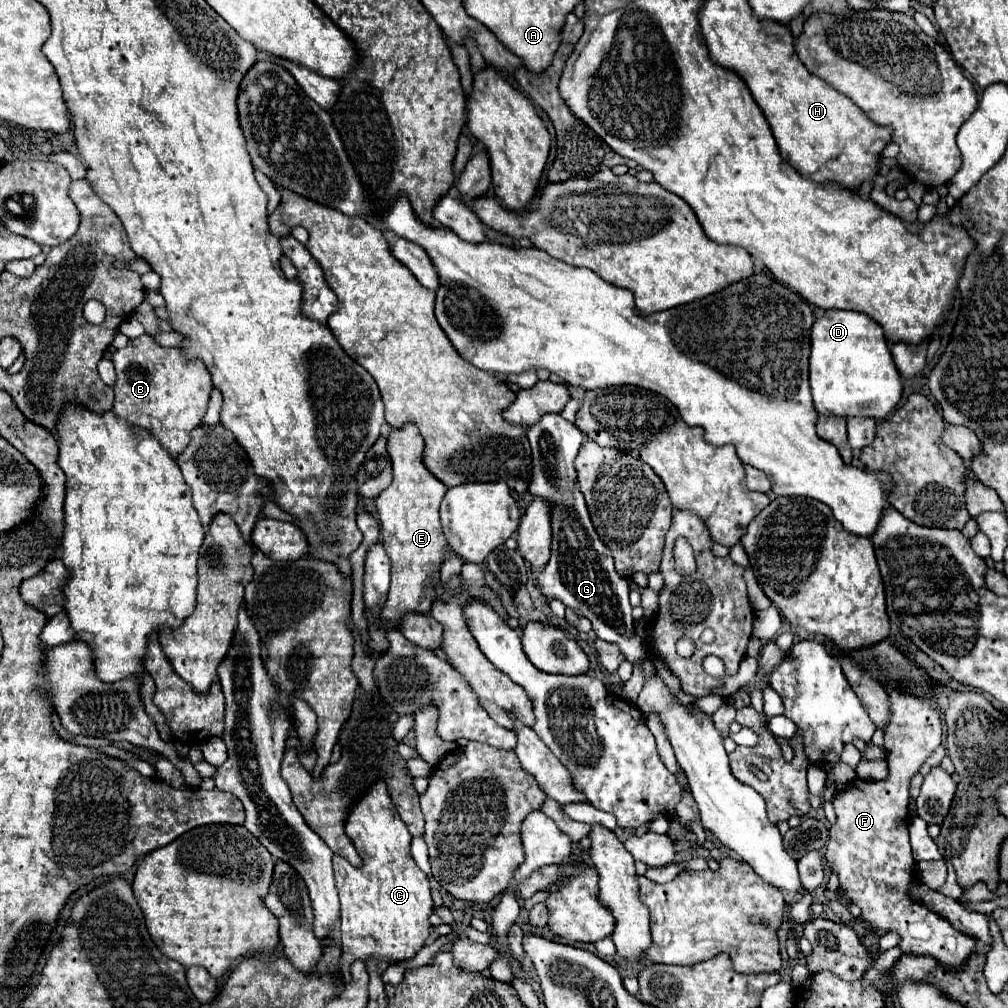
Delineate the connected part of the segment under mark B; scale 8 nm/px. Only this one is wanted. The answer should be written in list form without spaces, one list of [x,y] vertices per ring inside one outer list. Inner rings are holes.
[[[150,335],[130,339],[124,349],[112,355],[112,361],[118,375],[114,413],[126,423],[152,433],[172,457],[178,457],[188,447],[190,433],[202,423],[208,409],[212,379],[204,363],[184,359],[176,347],[164,349],[156,345]]]

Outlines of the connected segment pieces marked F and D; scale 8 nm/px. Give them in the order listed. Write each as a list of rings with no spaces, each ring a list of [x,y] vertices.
[[[890,691],[888,701],[892,707],[892,721],[888,721],[888,729],[884,729],[884,753],[890,767],[890,775],[886,781],[864,781],[854,779],[846,785],[844,791],[840,791],[834,797],[834,809],[836,809],[836,823],[830,827],[830,841],[826,849],[826,861],[832,871],[840,877],[840,889],[846,891],[852,903],[856,903],[862,909],[862,919],[880,931],[894,931],[902,937],[900,949],[908,955],[932,955],[938,963],[946,965],[948,969],[958,969],[972,953],[976,941],[960,931],[956,931],[946,919],[940,915],[928,911],[922,903],[918,903],[910,893],[908,885],[912,881],[912,869],[914,859],[910,851],[910,839],[908,839],[908,787],[914,773],[918,773],[924,759],[942,743],[942,719],[940,711],[926,703],[924,699],[916,699],[916,695],[900,695],[900,691]]]
[[[830,309],[814,321],[812,327],[812,353],[810,353],[810,387],[816,411],[820,415],[840,417],[872,417],[884,419],[902,399],[902,377],[896,371],[888,341],[882,327],[868,315],[856,311]]]

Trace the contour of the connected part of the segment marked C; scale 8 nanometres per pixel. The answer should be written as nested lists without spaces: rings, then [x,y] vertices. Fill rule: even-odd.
[[[378,781],[366,795],[352,807],[348,821],[346,821],[346,835],[352,839],[360,859],[364,861],[362,867],[352,867],[346,859],[334,857],[334,875],[336,875],[336,885],[340,893],[340,903],[342,903],[342,963],[340,963],[340,973],[342,979],[348,983],[350,979],[350,965],[352,961],[384,961],[384,963],[398,963],[412,959],[422,947],[424,941],[430,935],[430,921],[428,917],[434,913],[432,897],[430,897],[430,885],[428,877],[418,869],[410,855],[410,841],[412,835],[408,833],[404,821],[396,813],[396,807],[386,791],[386,783]]]

